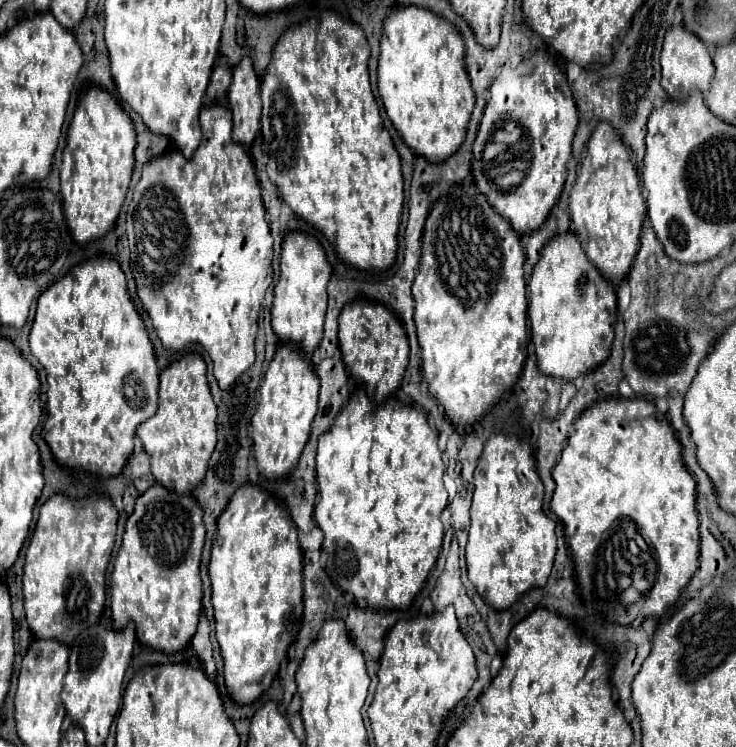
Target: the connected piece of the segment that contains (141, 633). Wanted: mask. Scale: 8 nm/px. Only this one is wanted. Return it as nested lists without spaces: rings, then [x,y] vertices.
[[[153,485],[143,495],[137,497],[135,511],[127,519],[123,543],[119,547],[113,573],[111,573],[111,609],[113,609],[113,627],[121,631],[129,621],[135,623],[137,639],[157,651],[173,655],[187,647],[197,631],[201,615],[201,577],[199,563],[205,541],[203,509],[197,505],[191,495],[177,495],[163,485]]]

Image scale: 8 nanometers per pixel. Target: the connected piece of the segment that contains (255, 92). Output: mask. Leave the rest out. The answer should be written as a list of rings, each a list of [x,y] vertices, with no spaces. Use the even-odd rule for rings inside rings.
[[[243,57],[233,69],[229,107],[233,113],[233,139],[241,145],[251,145],[261,129],[261,97],[259,75],[255,73],[249,57]]]

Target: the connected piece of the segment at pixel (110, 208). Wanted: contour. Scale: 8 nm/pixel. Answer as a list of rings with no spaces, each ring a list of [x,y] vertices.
[[[93,87],[85,93],[85,97],[79,101],[77,111],[73,115],[73,121],[69,125],[69,137],[63,151],[63,163],[61,163],[61,197],[63,197],[63,215],[67,221],[67,227],[73,233],[73,239],[77,243],[87,243],[93,239],[101,239],[117,221],[121,213],[121,205],[127,197],[133,167],[135,167],[135,129],[129,119],[129,115],[123,111],[121,105],[103,89]]]

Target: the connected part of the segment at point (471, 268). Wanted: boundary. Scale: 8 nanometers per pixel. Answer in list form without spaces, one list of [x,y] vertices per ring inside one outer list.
[[[455,185],[447,197],[433,205],[425,221],[421,247],[423,255],[413,283],[413,297],[423,381],[455,431],[469,435],[475,429],[475,421],[483,419],[501,401],[503,393],[517,383],[525,363],[529,343],[527,289],[523,279],[525,253],[509,221],[493,211],[475,185]]]

